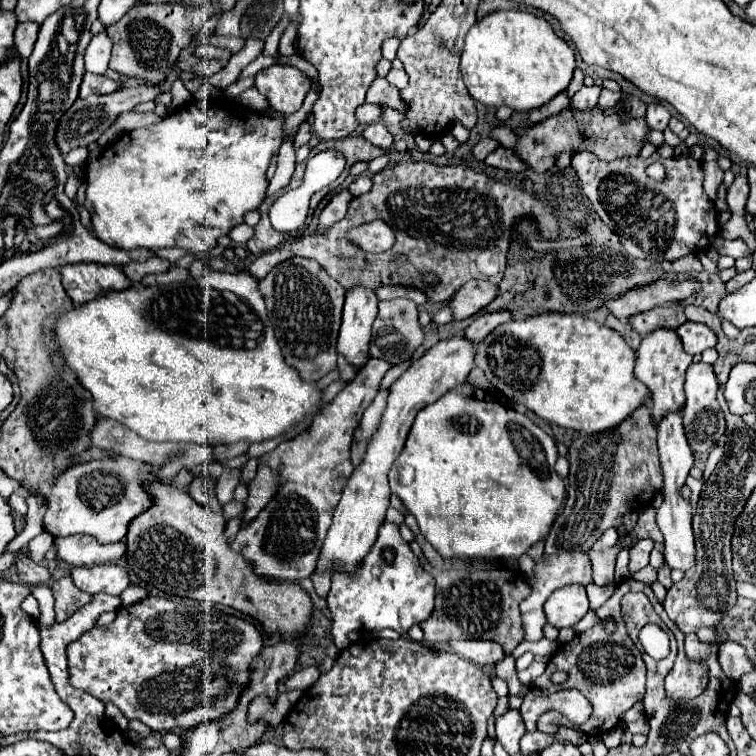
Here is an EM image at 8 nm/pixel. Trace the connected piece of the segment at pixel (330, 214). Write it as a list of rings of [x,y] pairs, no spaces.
[[[344,189],[332,197],[332,201],[320,213],[318,225],[320,233],[325,233],[335,222],[340,221],[346,215],[350,199],[352,199],[352,195],[348,193],[348,189]]]

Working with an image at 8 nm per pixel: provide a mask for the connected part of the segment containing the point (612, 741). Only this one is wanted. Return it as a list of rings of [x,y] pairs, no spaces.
[[[617,726],[610,731],[602,733],[601,737],[604,744],[610,749],[620,745],[622,733],[623,733],[623,728]]]

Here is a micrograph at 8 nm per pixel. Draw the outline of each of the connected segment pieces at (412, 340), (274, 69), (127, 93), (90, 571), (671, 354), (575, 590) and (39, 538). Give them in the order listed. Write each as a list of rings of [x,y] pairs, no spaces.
[[[392,299],[378,303],[378,317],[372,325],[372,343],[370,343],[370,357],[384,359],[390,365],[398,365],[408,361],[412,353],[422,345],[424,331],[418,323],[418,309],[416,303],[410,299]]]
[[[276,63],[256,75],[256,89],[282,115],[292,115],[302,107],[310,85],[312,79],[292,65]]]
[[[140,85],[140,87],[122,87],[110,95],[90,95],[86,99],[76,99],[74,105],[62,115],[58,127],[56,127],[56,145],[60,149],[62,155],[66,155],[70,149],[76,149],[76,147],[86,147],[94,141],[98,141],[98,137],[116,121],[116,117],[120,113],[126,113],[130,111],[134,105],[138,103],[146,103],[146,101],[152,101],[158,93],[162,93],[162,87],[146,87],[146,85]]]
[[[94,565],[94,567],[72,567],[70,577],[74,585],[90,595],[108,593],[120,595],[128,587],[128,573],[120,565]]]
[[[656,329],[642,339],[634,375],[648,389],[650,415],[652,415],[654,425],[658,425],[668,413],[676,413],[682,409],[682,405],[684,405],[684,373],[690,365],[692,365],[692,355],[688,355],[682,349],[680,337],[672,329]]]
[[[566,585],[556,589],[544,605],[548,623],[558,629],[576,625],[586,615],[586,611],[588,611],[588,597],[582,585]]]
[[[42,531],[40,535],[36,535],[36,537],[28,543],[28,549],[30,549],[30,553],[32,553],[32,561],[42,563],[42,561],[44,561],[44,555],[46,555],[46,551],[52,547],[52,543],[54,543],[54,537],[52,537],[48,531]]]

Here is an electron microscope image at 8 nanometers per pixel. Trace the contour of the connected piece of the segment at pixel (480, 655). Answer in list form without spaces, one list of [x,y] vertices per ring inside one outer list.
[[[448,641],[448,649],[478,665],[496,665],[504,659],[504,651],[496,641]]]

